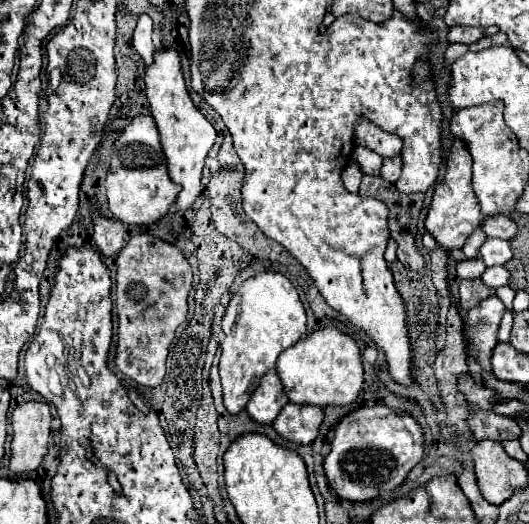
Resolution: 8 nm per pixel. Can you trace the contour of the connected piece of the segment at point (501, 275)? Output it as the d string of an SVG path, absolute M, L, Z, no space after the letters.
M491 266L485 270L485 274L481 276L481 280L491 286L491 288L499 288L505 286L509 280L509 272L505 270L505 266Z

